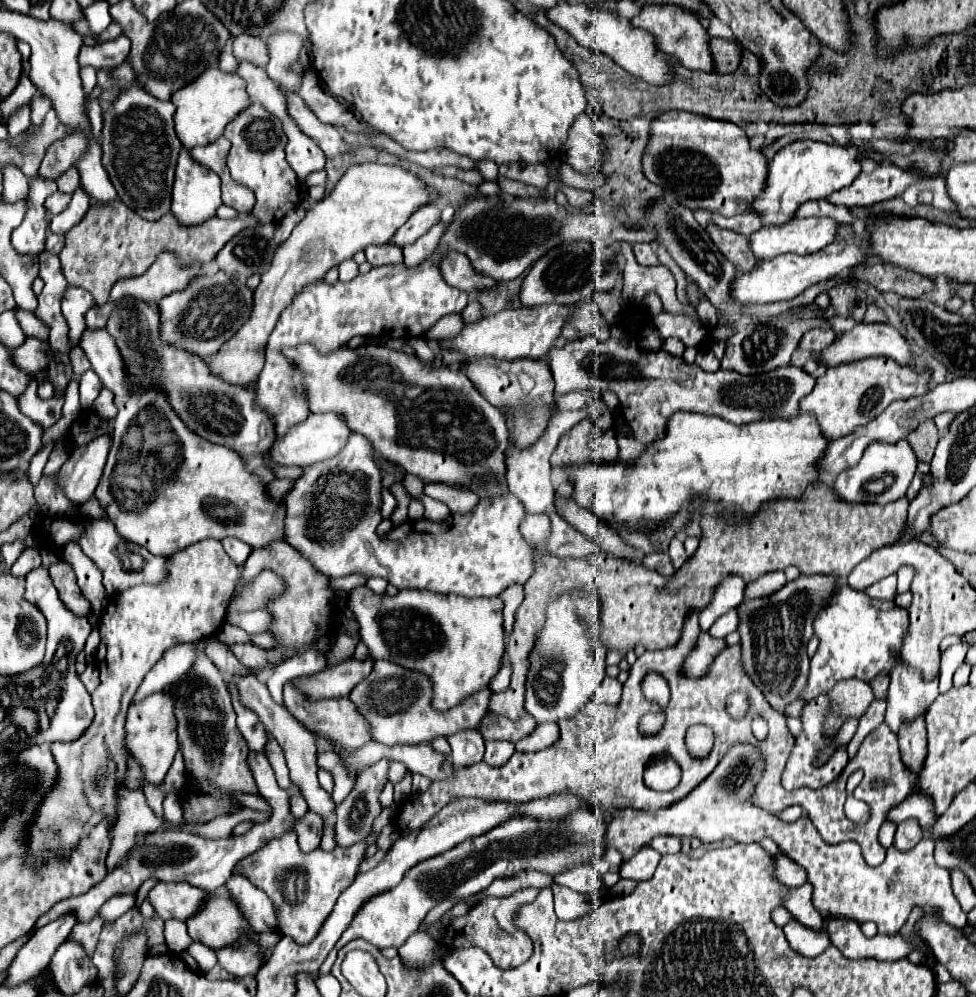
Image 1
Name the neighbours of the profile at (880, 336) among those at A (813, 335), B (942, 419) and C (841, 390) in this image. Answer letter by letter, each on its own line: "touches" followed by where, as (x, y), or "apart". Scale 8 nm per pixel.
A: touches (827, 346)
B: apart
C: touches (871, 356)

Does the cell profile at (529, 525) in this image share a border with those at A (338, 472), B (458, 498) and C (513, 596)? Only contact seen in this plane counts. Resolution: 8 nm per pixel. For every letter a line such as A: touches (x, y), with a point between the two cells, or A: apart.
A: touches (529, 541)
B: apart
C: apart

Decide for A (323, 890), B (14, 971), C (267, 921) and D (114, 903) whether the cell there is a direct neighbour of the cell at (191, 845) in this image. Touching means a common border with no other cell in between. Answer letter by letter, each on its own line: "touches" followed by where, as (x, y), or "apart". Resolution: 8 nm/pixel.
A: touches (274, 837)
B: touches (57, 918)
C: touches (226, 881)
D: touches (113, 896)

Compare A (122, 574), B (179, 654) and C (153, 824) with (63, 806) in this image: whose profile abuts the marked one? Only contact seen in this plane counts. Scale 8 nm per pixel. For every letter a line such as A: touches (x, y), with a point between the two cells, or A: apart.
A: touches (145, 583)
B: touches (155, 664)
C: touches (116, 798)

